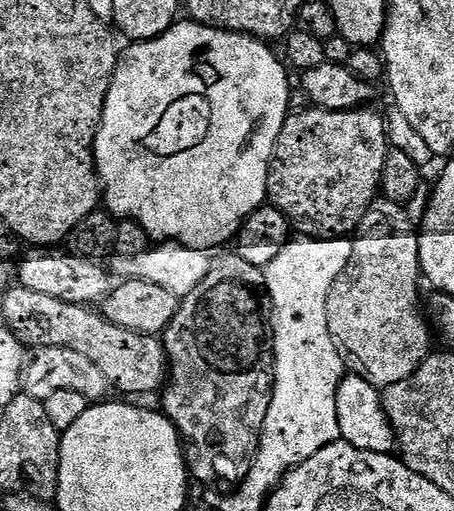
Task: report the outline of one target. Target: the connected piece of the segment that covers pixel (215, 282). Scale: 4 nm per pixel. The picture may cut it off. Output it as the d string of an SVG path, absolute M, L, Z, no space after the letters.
M238 253L230 254L212 262L205 281L181 300L173 321L169 321L161 336L169 364L169 382L162 392L161 410L179 431L192 480L215 483L220 479L238 485L249 473L265 425L265 413L269 413L275 352L271 337L271 298L267 295L264 268L249 265Z

